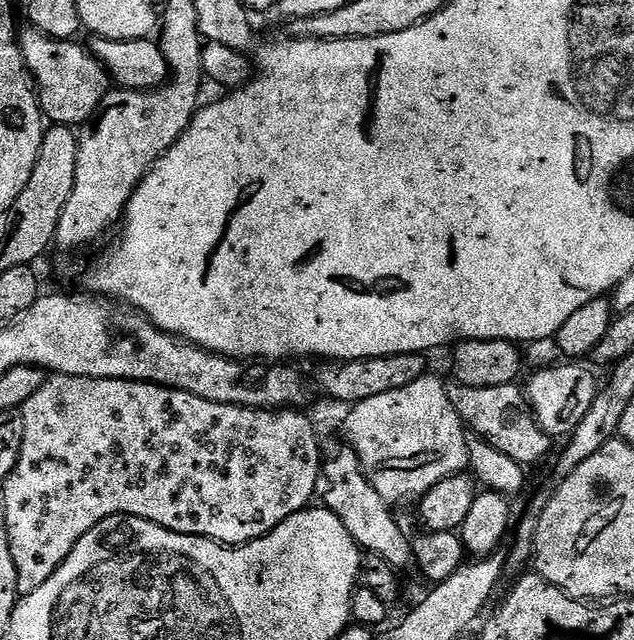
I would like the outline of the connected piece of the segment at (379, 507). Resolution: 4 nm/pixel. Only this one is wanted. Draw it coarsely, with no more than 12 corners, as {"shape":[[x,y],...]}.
{"shape":[[346,441],[322,446],[324,506],[364,552],[417,556]]}

